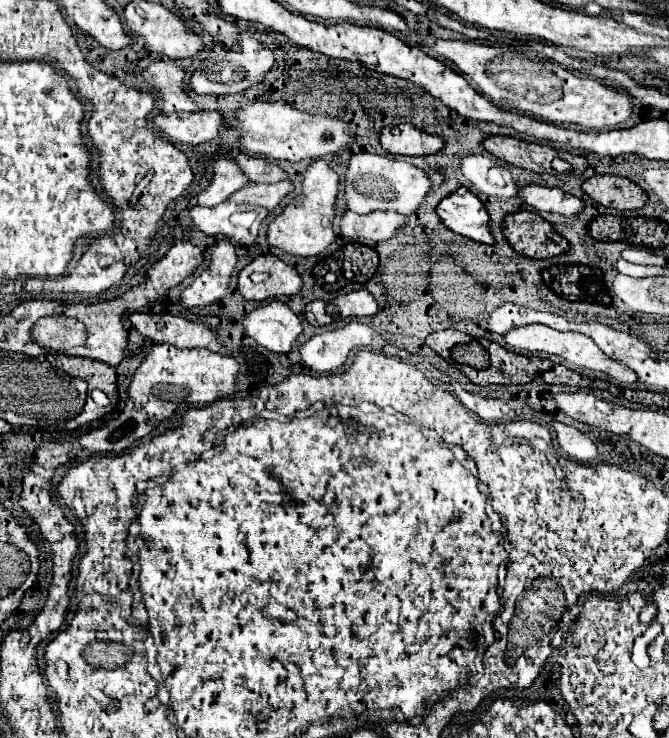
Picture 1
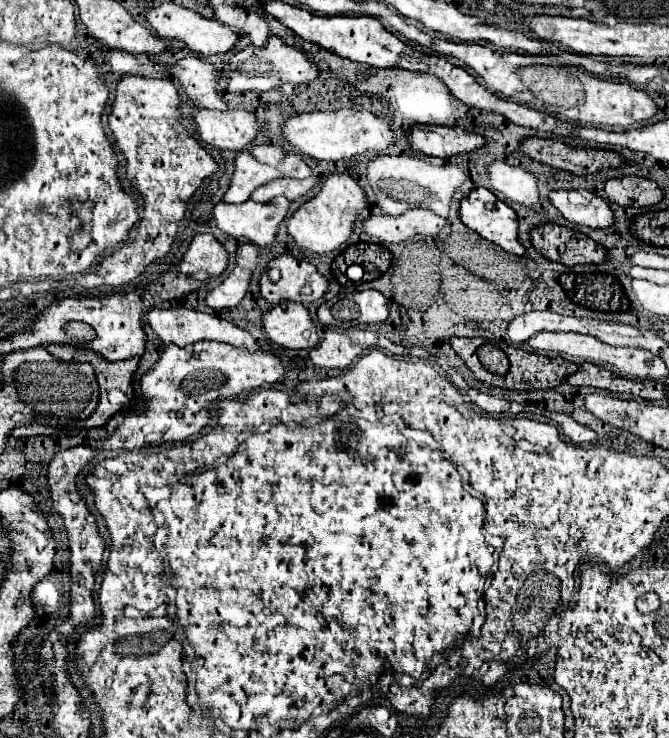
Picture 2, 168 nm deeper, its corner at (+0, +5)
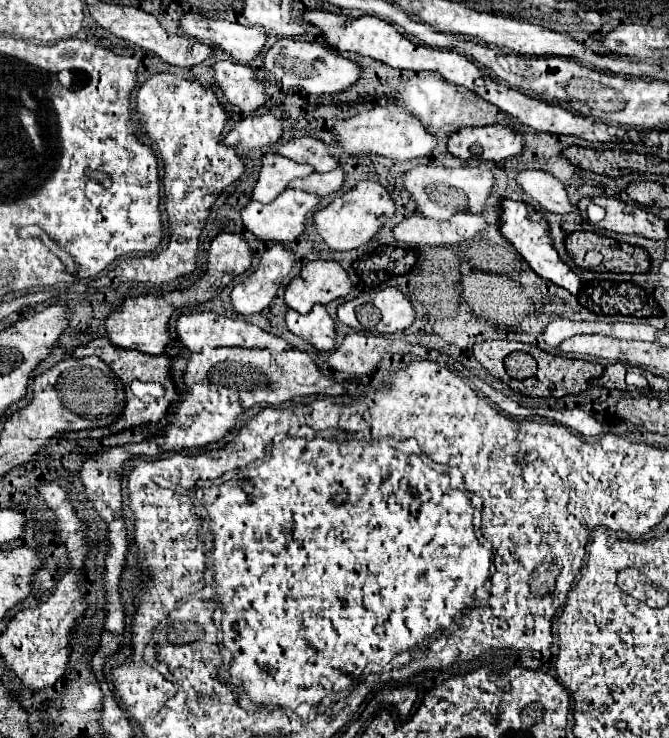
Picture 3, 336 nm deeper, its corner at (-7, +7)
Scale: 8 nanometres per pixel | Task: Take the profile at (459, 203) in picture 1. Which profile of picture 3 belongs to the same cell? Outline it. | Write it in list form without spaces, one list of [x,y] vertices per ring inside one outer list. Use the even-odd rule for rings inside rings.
[[[501,199],[499,201],[501,213],[499,213],[499,231],[503,235],[503,239],[507,239],[509,243],[513,243],[513,247],[517,249],[517,253],[529,263],[529,267],[539,273],[541,277],[553,281],[559,287],[565,287],[567,291],[571,291],[573,295],[579,293],[579,289],[583,287],[583,281],[559,259],[557,251],[551,245],[549,239],[549,225],[547,219],[543,215],[539,215],[533,207],[529,207],[523,201],[513,201],[513,199]]]

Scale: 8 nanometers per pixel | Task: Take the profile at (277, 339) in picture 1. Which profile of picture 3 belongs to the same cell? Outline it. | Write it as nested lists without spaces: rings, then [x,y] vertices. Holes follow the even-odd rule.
[[[313,305],[307,315],[301,315],[293,309],[285,315],[287,329],[319,351],[331,351],[335,347],[335,325],[323,305]]]

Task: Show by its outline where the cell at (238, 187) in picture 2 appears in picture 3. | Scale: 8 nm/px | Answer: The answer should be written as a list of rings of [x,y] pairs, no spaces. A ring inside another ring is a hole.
[[[265,153],[261,159],[259,177],[253,187],[253,199],[259,203],[269,203],[287,189],[289,181],[297,177],[305,177],[309,173],[313,173],[313,167],[309,165],[295,163],[275,153]]]

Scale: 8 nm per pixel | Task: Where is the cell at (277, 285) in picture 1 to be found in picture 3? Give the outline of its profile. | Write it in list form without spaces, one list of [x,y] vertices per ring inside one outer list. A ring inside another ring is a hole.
[[[309,261],[285,287],[283,301],[287,307],[305,315],[313,305],[327,305],[337,297],[345,297],[349,291],[351,281],[337,261]]]

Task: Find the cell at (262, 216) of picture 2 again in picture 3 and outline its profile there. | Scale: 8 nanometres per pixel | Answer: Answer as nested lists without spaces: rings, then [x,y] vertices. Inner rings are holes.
[[[285,189],[281,195],[277,195],[271,203],[263,205],[257,201],[249,201],[241,209],[241,221],[247,231],[251,231],[261,241],[273,241],[273,243],[289,243],[295,241],[297,235],[305,229],[307,215],[317,207],[319,197],[299,191],[299,189]]]

